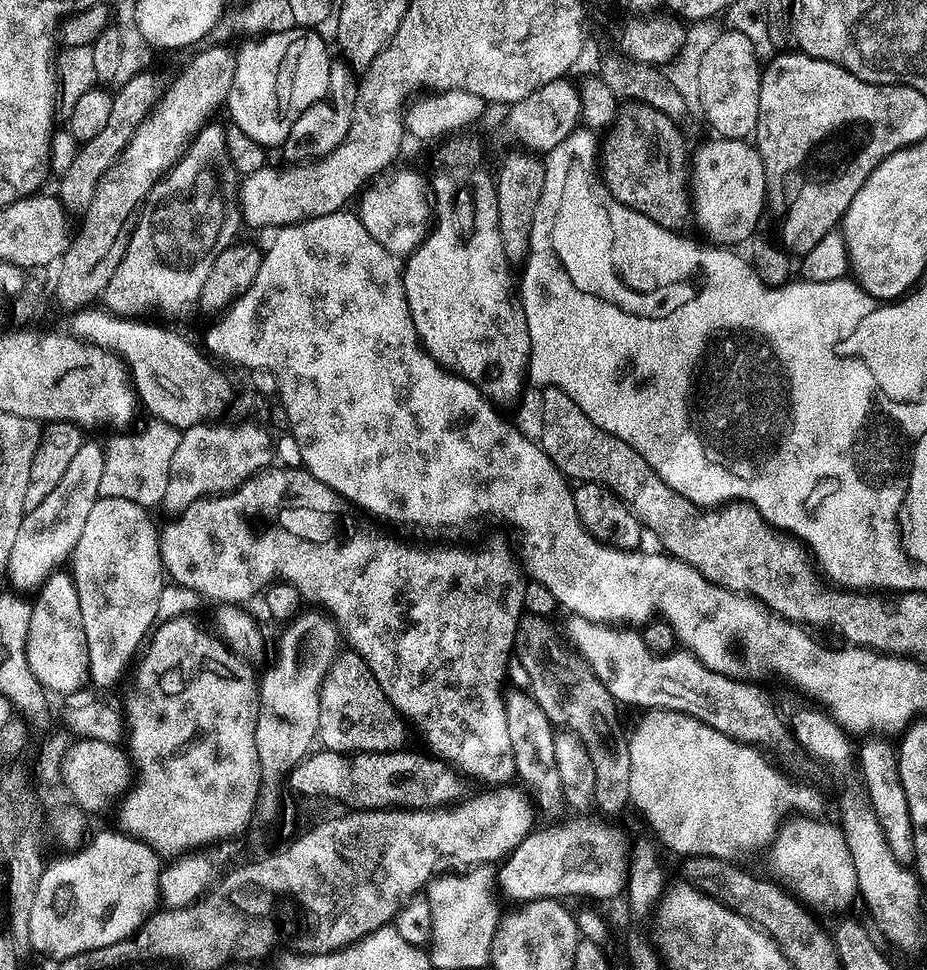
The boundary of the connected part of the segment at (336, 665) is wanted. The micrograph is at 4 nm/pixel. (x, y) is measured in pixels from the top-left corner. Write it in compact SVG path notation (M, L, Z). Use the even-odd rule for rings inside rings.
M344 650L328 667L320 687L318 740L329 752L399 752L408 740L409 725L382 694L378 678L357 652Z

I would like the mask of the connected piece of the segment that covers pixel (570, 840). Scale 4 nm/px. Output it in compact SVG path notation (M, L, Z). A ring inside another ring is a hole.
M592 814L586 817L574 816L572 818L574 819L561 821L560 823L562 824L558 826L529 832L526 838L513 850L512 853L516 855L516 864L520 864L520 880L516 880L516 884L512 884L512 892L516 892L516 896L514 897L512 897L512 892L508 892L508 888L498 888L499 893L507 901L514 904L521 904L528 903L532 900L549 899L550 897L598 896L600 898L608 898L610 896L618 895L619 897L621 895L621 892L625 889L625 879L627 875L626 851L628 842L625 842L622 838L610 838L603 846L598 844L592 845L600 830L598 826L599 819ZM583 844L586 846L592 845L590 855L578 866L566 866L566 859L574 852L578 851Z

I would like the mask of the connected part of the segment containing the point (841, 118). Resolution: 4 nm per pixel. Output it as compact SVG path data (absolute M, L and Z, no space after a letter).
M799 50L791 51L781 51L771 57L766 64L768 69L763 69L754 131L754 147L760 152L766 178L776 180L776 192L780 192L780 172L796 168L816 140L824 140L840 124L856 120L860 108L864 108L864 100L876 100L876 96L880 96L880 104L892 100L892 92L876 92L876 84L858 79L837 64L807 56Z

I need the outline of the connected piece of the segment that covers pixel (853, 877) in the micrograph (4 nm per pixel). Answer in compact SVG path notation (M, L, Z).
M816 818L793 819L777 833L770 846L771 852L775 875L784 877L783 883L805 905L825 904L832 908L836 900L848 900L857 895L857 866L851 862L843 830L835 823L822 824Z

